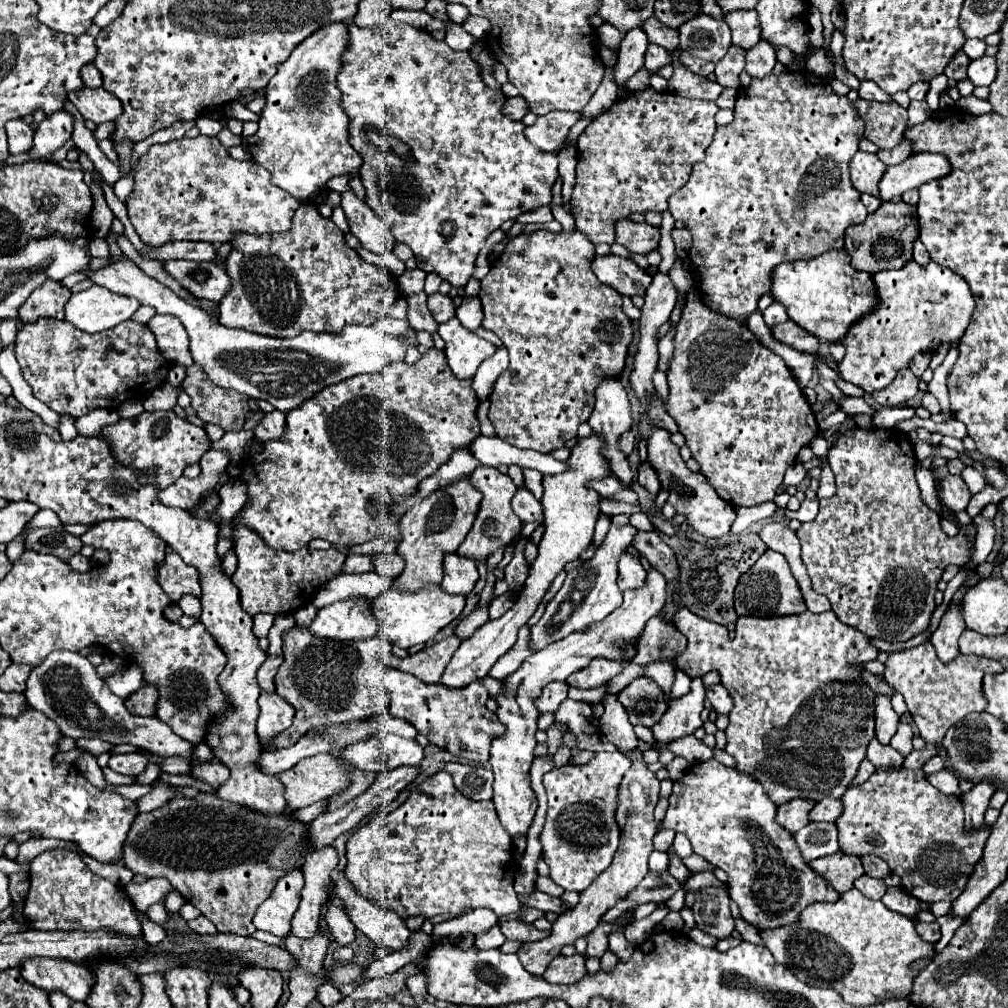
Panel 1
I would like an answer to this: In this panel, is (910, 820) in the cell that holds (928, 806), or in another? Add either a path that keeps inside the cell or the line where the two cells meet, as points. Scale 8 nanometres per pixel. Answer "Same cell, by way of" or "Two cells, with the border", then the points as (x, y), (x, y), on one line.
Same cell, by way of (918, 810)

